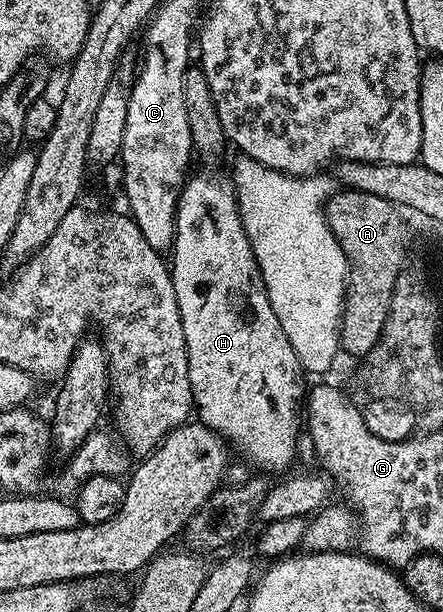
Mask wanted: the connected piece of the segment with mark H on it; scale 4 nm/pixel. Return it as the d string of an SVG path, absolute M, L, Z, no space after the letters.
M217 170L203 171L207 172L201 172L198 176L190 175L185 181L185 189L181 191L181 197L177 203L177 229L171 249L173 285L175 286L175 298L179 302L179 314L183 318L183 338L187 346L187 370L191 382L195 416L200 423L206 424L211 431L217 433L234 449L237 447L246 456L242 457L250 465L256 466L258 469L261 467L265 472L281 472L297 456L297 415L300 412L302 415L303 412L303 401L307 396L307 383L305 384L307 376L291 342L287 342L287 334L283 334L283 326L279 326L279 318L275 318L275 310L271 310L271 302L265 293L265 283L261 277L257 259L251 250L247 230L241 221L241 210L237 205L237 190L232 179L228 175L220 176L219 173L213 172Z

